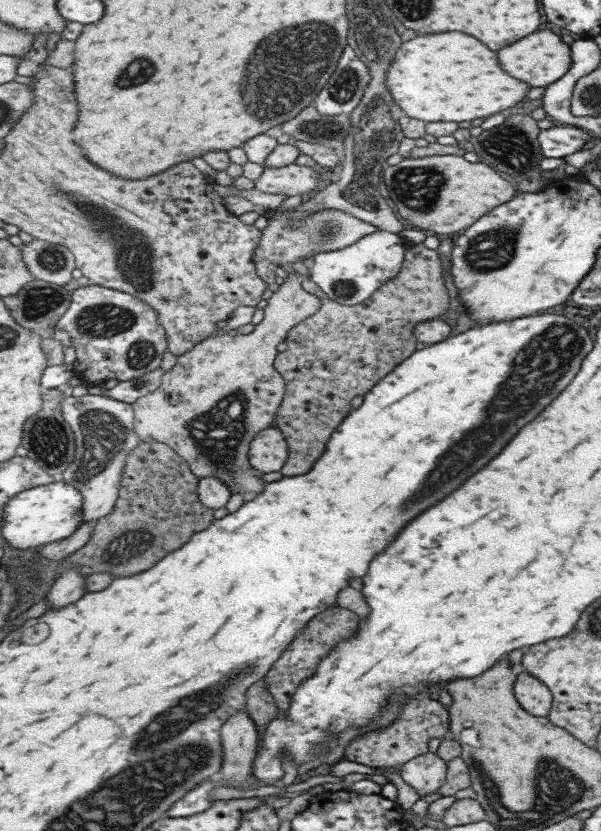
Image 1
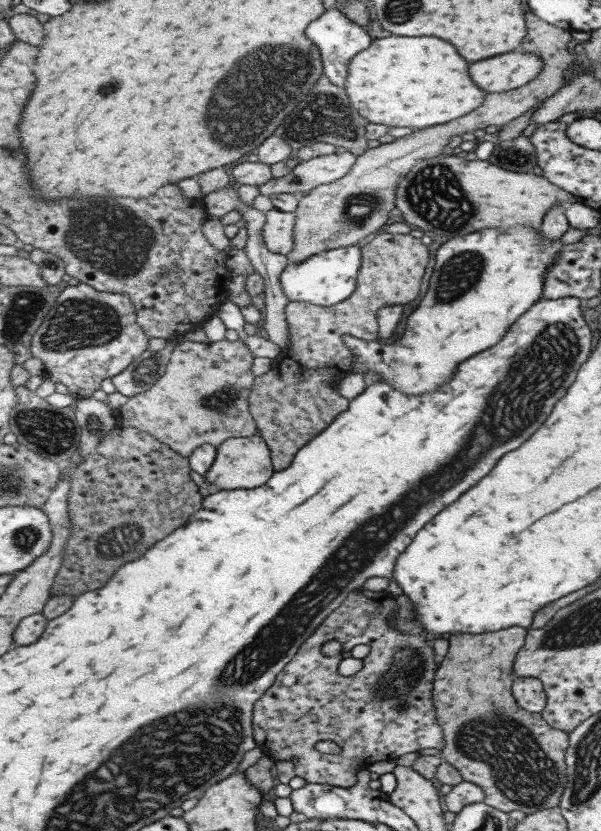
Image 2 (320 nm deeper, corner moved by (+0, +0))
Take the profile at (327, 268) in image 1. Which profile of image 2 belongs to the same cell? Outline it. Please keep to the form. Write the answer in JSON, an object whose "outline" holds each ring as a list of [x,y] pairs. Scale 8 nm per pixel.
{"outline":[[[339,247],[323,251],[299,264],[287,263],[279,275],[279,286],[287,301],[302,301],[327,307],[349,298],[355,290],[356,274],[360,268],[359,247]]]}

